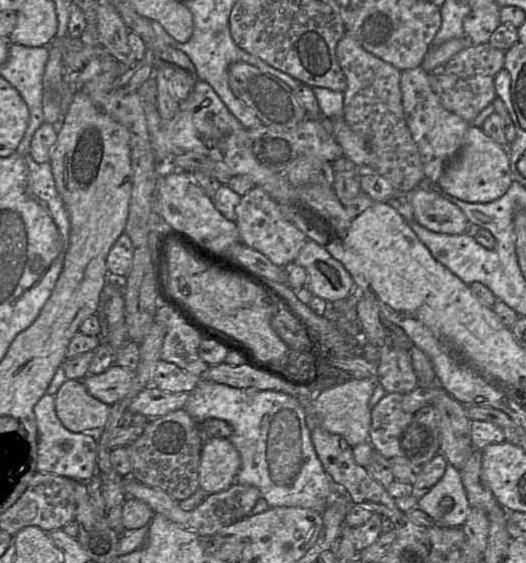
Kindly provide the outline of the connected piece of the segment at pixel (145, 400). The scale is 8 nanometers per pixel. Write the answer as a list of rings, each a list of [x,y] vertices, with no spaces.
[[[151,385],[131,401],[128,409],[149,419],[158,418],[185,407],[189,396],[189,392],[172,393]]]

